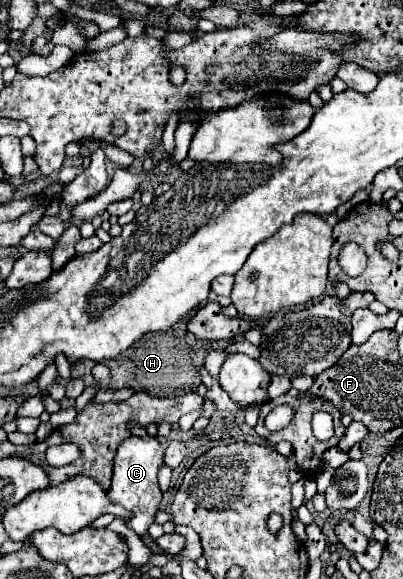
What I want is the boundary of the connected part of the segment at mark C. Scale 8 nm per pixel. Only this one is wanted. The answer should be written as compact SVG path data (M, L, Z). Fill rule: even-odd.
M129 436L127 440L121 442L121 446L117 448L115 454L115 468L113 468L113 484L109 488L109 498L117 504L121 504L125 510L133 512L133 518L127 520L127 526L133 528L139 536L143 536L147 532L147 528L151 526L155 512L159 510L159 502L161 502L161 490L159 490L159 482L157 482L157 472L163 466L163 456L165 450L161 446L161 442L155 436Z

